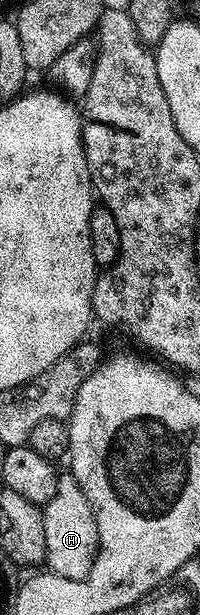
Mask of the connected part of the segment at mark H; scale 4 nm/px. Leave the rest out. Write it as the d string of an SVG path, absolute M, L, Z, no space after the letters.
M61 474L57 478L55 498L43 506L43 534L47 538L45 559L47 568L62 581L85 580L91 574L91 566L97 557L99 548L99 534L97 533L97 519L75 478L71 474Z

